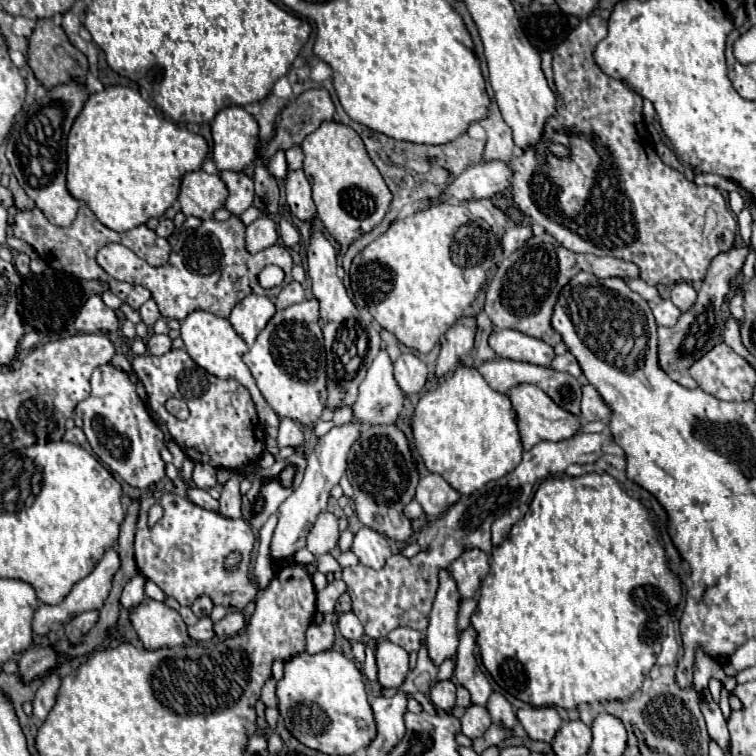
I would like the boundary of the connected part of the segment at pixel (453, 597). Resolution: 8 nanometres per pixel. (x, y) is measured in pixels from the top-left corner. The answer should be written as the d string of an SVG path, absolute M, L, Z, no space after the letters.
M441 571L439 591L433 603L429 629L425 633L425 647L435 667L439 667L445 659L453 659L457 653L459 645L457 611L459 611L457 585L451 579L449 571Z

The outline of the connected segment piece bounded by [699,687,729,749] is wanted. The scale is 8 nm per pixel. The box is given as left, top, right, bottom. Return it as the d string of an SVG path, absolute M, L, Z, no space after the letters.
M707 687L701 691L701 695L703 695L703 699L699 699L699 707L705 717L709 735L719 743L721 749L729 749L729 731L727 731L727 723L725 723L725 717L721 713L719 705L713 701Z

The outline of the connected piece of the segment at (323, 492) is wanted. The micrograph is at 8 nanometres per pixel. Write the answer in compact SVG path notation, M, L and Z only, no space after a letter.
M351 421L343 427L333 427L325 437L317 439L313 451L307 455L307 469L303 483L295 489L295 493L279 507L279 521L271 539L269 557L271 561L281 561L287 557L293 557L299 549L305 547L305 537L311 531L317 515L327 507L327 501L331 497L333 485L339 483L339 479L345 473L347 467L347 453L355 439L359 437L359 423Z

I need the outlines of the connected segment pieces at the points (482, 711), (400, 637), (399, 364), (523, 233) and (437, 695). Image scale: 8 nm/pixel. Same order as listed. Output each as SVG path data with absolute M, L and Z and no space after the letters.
M471 705L465 709L465 713L461 717L461 731L469 739L481 737L489 727L491 727L491 717L489 717L489 711L485 707Z
M397 627L393 629L393 633L389 633L387 637L391 643L403 647L405 651L419 651L421 649L421 639L423 635L415 629L407 629L407 627Z
M401 353L393 363L395 381L405 395L415 395L427 381L427 365L413 353Z
M509 222L507 233L503 235L503 241L501 241L501 243L503 243L503 251L505 251L505 255L517 251L517 249L529 239L529 233L531 233L529 226Z
M441 681L431 687L431 701L437 709L451 713L455 709L455 685L453 681Z

